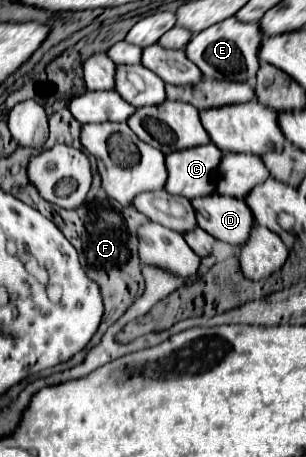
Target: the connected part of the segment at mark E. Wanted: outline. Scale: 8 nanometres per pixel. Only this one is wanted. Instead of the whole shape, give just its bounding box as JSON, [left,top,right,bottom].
[185,17,261,85]

